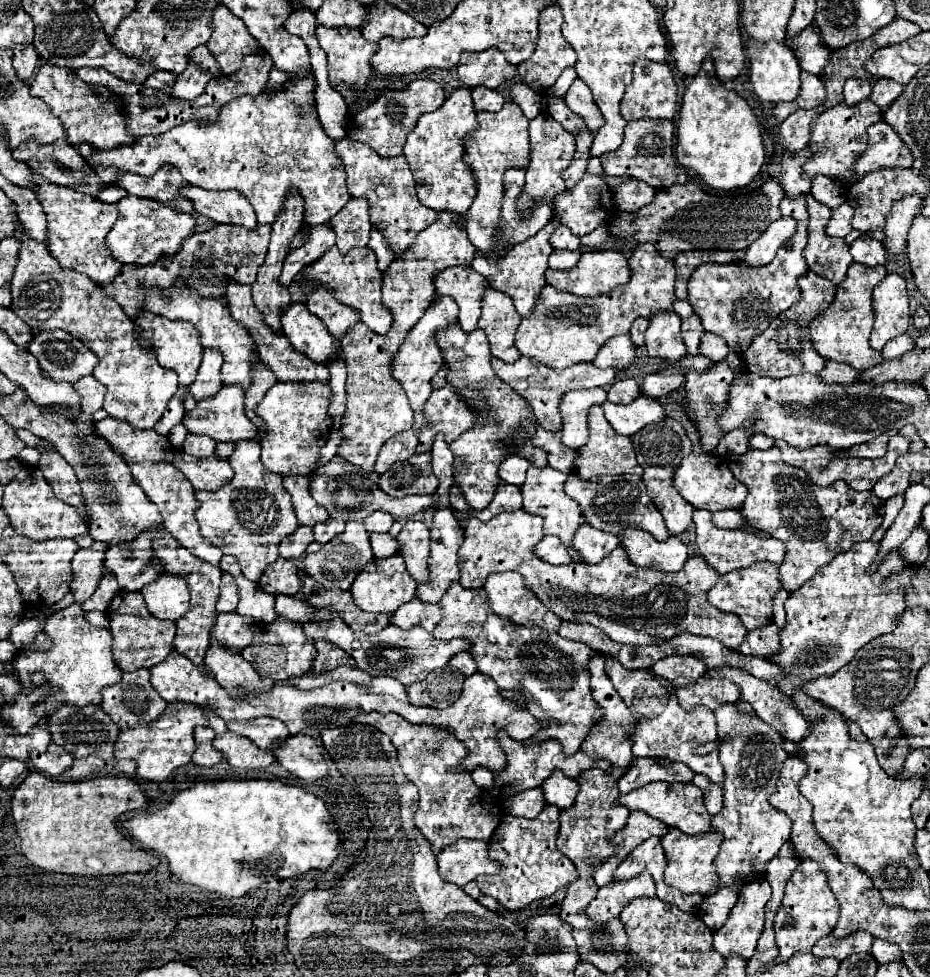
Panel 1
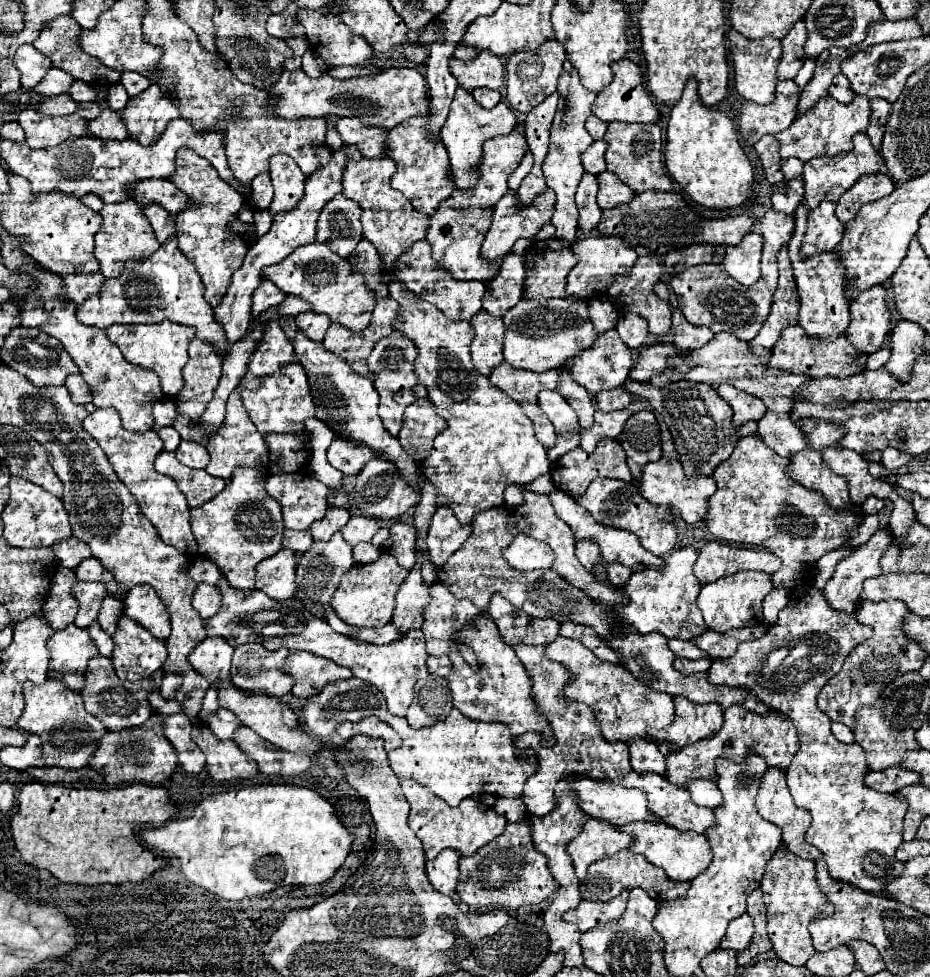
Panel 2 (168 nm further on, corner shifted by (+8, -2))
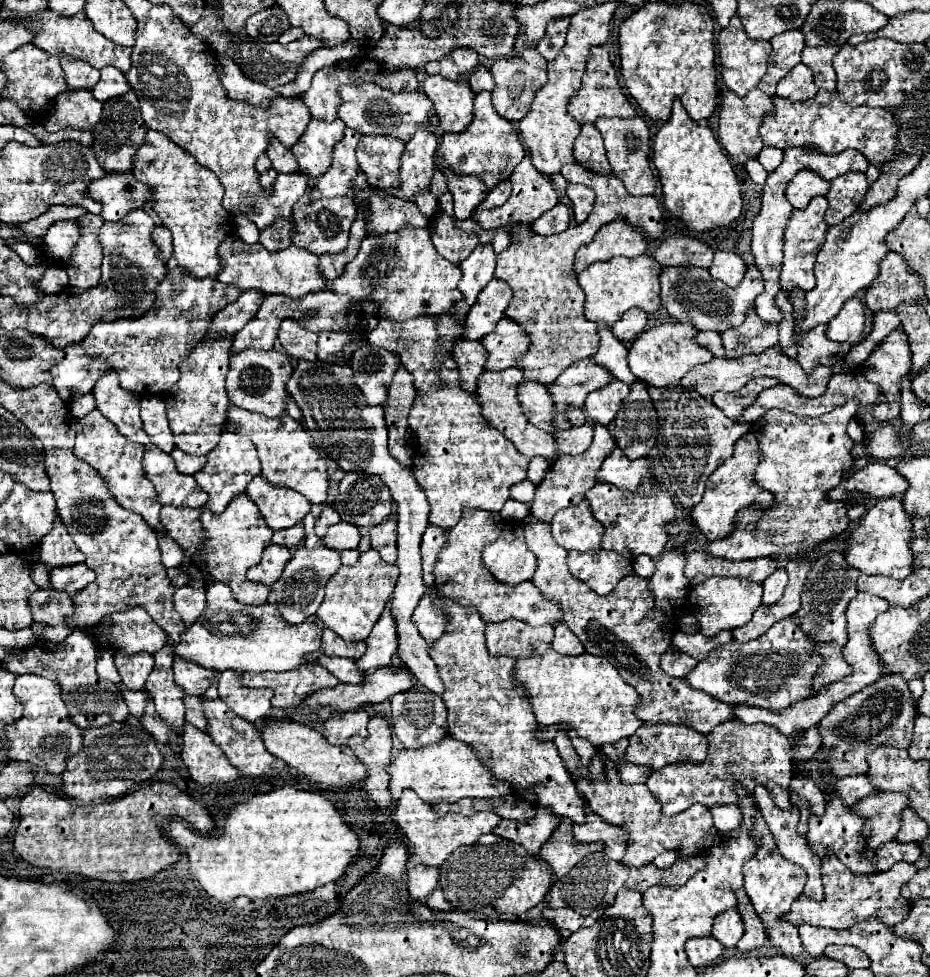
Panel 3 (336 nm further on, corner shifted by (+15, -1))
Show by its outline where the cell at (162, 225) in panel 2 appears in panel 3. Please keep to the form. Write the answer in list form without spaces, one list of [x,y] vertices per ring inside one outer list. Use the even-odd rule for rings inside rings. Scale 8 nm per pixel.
[[[154,228],[152,232],[152,242],[158,246],[158,258],[168,264],[172,258],[172,236],[168,236],[166,228]]]

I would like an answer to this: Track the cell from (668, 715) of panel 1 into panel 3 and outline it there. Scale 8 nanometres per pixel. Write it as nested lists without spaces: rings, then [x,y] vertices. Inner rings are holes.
[[[550,646],[542,656],[518,660],[514,666],[514,678],[532,702],[532,712],[540,726],[568,722],[580,738],[590,740],[594,746],[630,738],[642,724],[634,716],[638,698],[634,688],[620,678],[618,670],[604,656],[556,656]]]

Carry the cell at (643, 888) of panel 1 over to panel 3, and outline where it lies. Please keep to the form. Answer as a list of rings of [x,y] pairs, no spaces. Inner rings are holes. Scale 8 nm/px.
[[[544,908],[544,910],[542,910],[542,918],[548,920],[550,924],[554,924],[556,928],[568,930],[568,932],[576,932],[576,930],[582,928],[582,926],[592,926],[592,924],[598,920],[596,914],[592,914],[592,916],[582,916],[582,914],[578,914],[576,910],[572,910],[572,908],[560,908],[560,910]]]

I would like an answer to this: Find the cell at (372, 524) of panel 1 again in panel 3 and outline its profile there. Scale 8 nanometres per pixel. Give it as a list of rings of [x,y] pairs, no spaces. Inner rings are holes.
[[[344,522],[330,526],[326,536],[322,538],[322,544],[326,548],[332,548],[338,552],[348,550],[348,548],[358,548],[358,542],[360,542],[360,530],[352,528],[352,524],[344,524]]]

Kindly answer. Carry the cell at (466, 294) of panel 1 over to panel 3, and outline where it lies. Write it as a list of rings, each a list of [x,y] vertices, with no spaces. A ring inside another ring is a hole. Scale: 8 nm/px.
[[[400,228],[386,234],[368,234],[358,250],[358,256],[346,264],[336,280],[328,280],[324,290],[304,296],[304,300],[288,300],[288,296],[266,296],[258,314],[234,336],[232,354],[244,348],[272,350],[272,336],[282,320],[292,318],[310,332],[344,332],[348,314],[354,304],[364,300],[378,304],[378,316],[404,322],[416,316],[436,316],[452,308],[460,300],[456,284],[460,282],[460,268],[442,258],[430,242],[428,228]]]

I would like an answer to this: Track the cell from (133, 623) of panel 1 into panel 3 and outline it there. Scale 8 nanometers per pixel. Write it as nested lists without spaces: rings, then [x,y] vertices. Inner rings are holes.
[[[140,652],[136,656],[114,656],[118,674],[122,676],[122,682],[130,690],[142,690],[150,672],[154,670],[154,658],[146,652]]]

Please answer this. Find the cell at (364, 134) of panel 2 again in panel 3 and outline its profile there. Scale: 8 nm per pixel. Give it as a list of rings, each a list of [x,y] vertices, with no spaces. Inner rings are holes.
[[[338,118],[334,122],[312,120],[300,140],[292,146],[292,154],[304,174],[316,178],[328,172],[332,164],[332,148],[344,136],[346,124]]]

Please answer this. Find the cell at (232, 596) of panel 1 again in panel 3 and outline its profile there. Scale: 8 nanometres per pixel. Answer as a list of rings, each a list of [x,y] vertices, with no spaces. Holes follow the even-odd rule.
[[[188,586],[176,588],[174,608],[180,614],[180,618],[184,620],[184,624],[192,626],[196,622],[196,618],[202,614],[202,610],[206,608],[204,590],[194,590],[194,588],[188,588]]]

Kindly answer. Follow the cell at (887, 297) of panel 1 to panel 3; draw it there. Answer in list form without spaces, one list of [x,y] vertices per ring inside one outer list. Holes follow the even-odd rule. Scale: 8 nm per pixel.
[[[858,298],[846,300],[842,310],[828,322],[826,336],[836,342],[858,344],[858,340],[866,336],[864,304]]]

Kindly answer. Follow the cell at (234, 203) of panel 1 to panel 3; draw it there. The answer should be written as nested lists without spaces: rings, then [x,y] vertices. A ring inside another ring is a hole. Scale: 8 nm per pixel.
[[[132,172],[108,174],[88,184],[86,196],[102,204],[104,220],[120,220],[132,208],[144,208],[148,202],[148,188],[140,184]]]

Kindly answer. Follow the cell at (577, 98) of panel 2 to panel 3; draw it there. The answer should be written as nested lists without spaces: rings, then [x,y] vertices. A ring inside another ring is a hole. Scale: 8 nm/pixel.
[[[616,2],[598,4],[592,8],[582,8],[572,16],[564,48],[560,50],[556,60],[548,62],[548,82],[544,84],[544,88],[540,88],[540,92],[536,92],[532,108],[518,122],[518,130],[524,140],[524,146],[532,154],[532,164],[544,176],[558,174],[564,164],[574,162],[572,144],[580,134],[580,124],[576,124],[576,120],[568,116],[566,112],[568,100],[572,98],[572,92],[580,88],[580,76],[584,74],[584,60],[588,60],[588,48],[602,46],[608,40],[608,24],[616,6],[618,6]]]

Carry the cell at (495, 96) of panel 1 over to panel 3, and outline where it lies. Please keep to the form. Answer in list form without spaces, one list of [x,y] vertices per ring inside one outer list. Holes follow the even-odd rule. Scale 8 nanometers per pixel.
[[[478,66],[470,76],[470,88],[472,88],[472,92],[482,92],[482,90],[490,92],[494,88],[492,74],[484,66]]]

